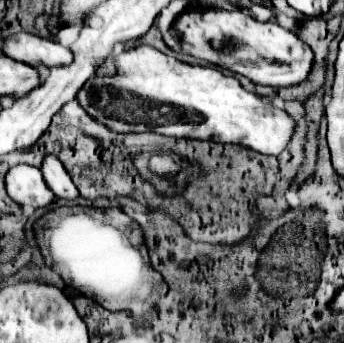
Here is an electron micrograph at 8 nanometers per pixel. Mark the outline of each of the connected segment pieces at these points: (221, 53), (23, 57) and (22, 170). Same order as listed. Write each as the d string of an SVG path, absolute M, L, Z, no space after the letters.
M192 6L176 18L174 28L180 32L182 48L194 58L242 74L260 86L298 86L310 76L314 66L312 48L304 44L294 32L278 26L276 22L258 22L250 18L248 10L198 10L198 6Z
M20 32L4 42L6 56L36 66L38 70L48 70L52 66L68 66L74 62L74 54L70 48L50 42L42 36Z
M18 164L6 174L8 196L24 208L46 208L54 202L52 190L46 186L44 176L38 168Z

